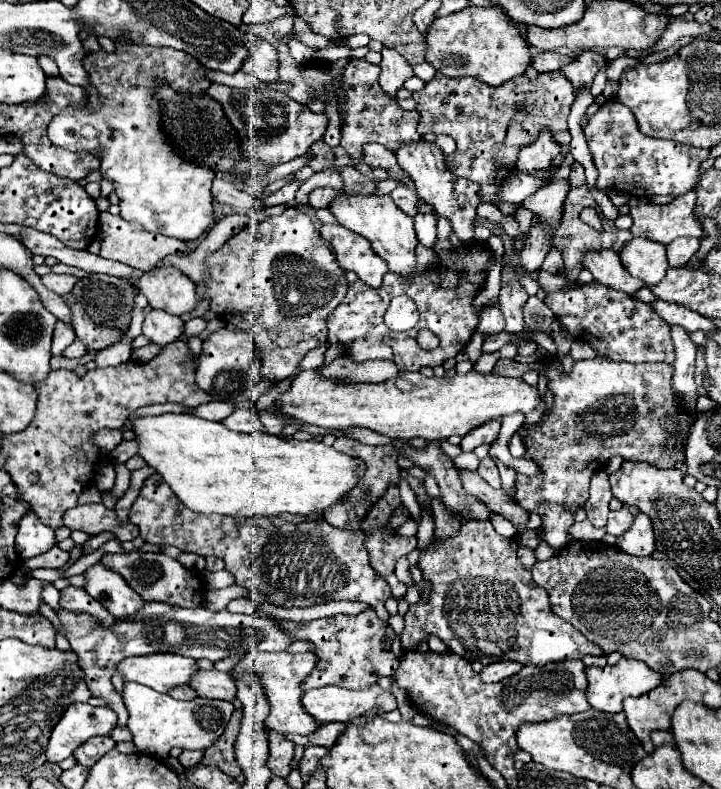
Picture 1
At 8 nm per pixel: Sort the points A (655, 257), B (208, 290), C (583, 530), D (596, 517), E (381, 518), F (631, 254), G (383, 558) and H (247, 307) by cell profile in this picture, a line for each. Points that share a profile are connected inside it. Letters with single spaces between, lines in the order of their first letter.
A F
B H
C
D
E G

